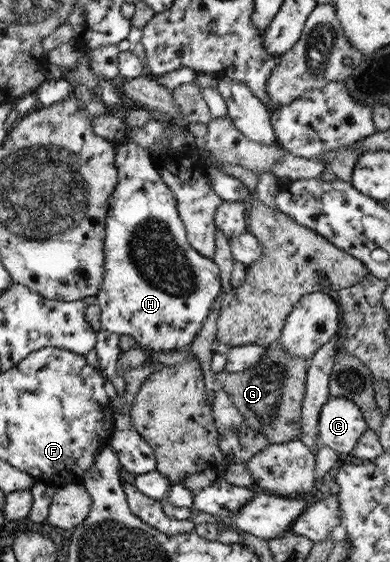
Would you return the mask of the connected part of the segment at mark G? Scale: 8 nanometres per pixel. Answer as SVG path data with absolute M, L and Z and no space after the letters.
M270 344L264 347L264 358L260 360L260 364L256 364L254 368L246 368L242 372L232 373L222 370L215 374L215 383L217 388L222 388L226 392L231 406L237 410L248 428L260 432L270 444L287 443L300 436L301 405L305 393L306 364L304 361L306 359L298 356L290 358L286 350L278 348L276 344L274 346Z

